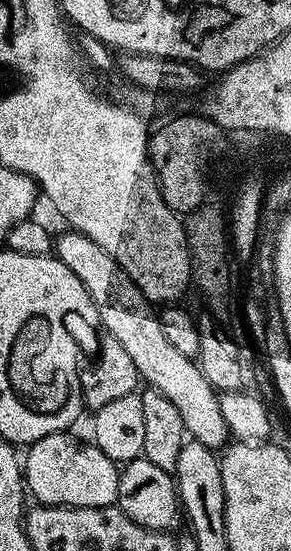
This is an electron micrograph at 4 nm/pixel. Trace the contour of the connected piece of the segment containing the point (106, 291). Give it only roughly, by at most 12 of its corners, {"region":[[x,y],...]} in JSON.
{"region":[[54,239],[140,379],[210,450],[228,441],[219,394],[173,348],[156,307],[101,244]]}

